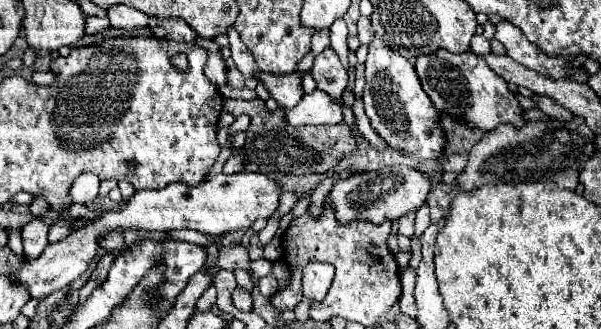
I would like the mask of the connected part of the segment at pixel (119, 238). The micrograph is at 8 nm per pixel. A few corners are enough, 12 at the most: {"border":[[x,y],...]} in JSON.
{"border":[[123,233],[103,237],[103,247],[111,251],[125,251]]}

